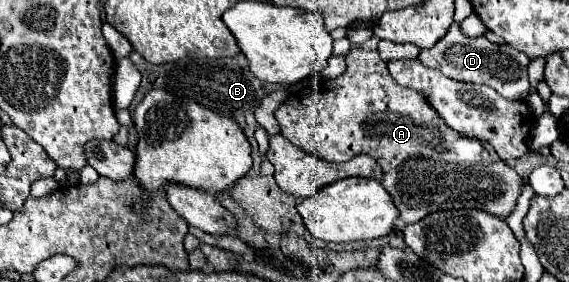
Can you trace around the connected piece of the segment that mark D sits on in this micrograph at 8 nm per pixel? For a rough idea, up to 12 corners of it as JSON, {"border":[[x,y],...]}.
{"border":[[459,22],[419,62],[509,100],[529,94],[531,58]]}

